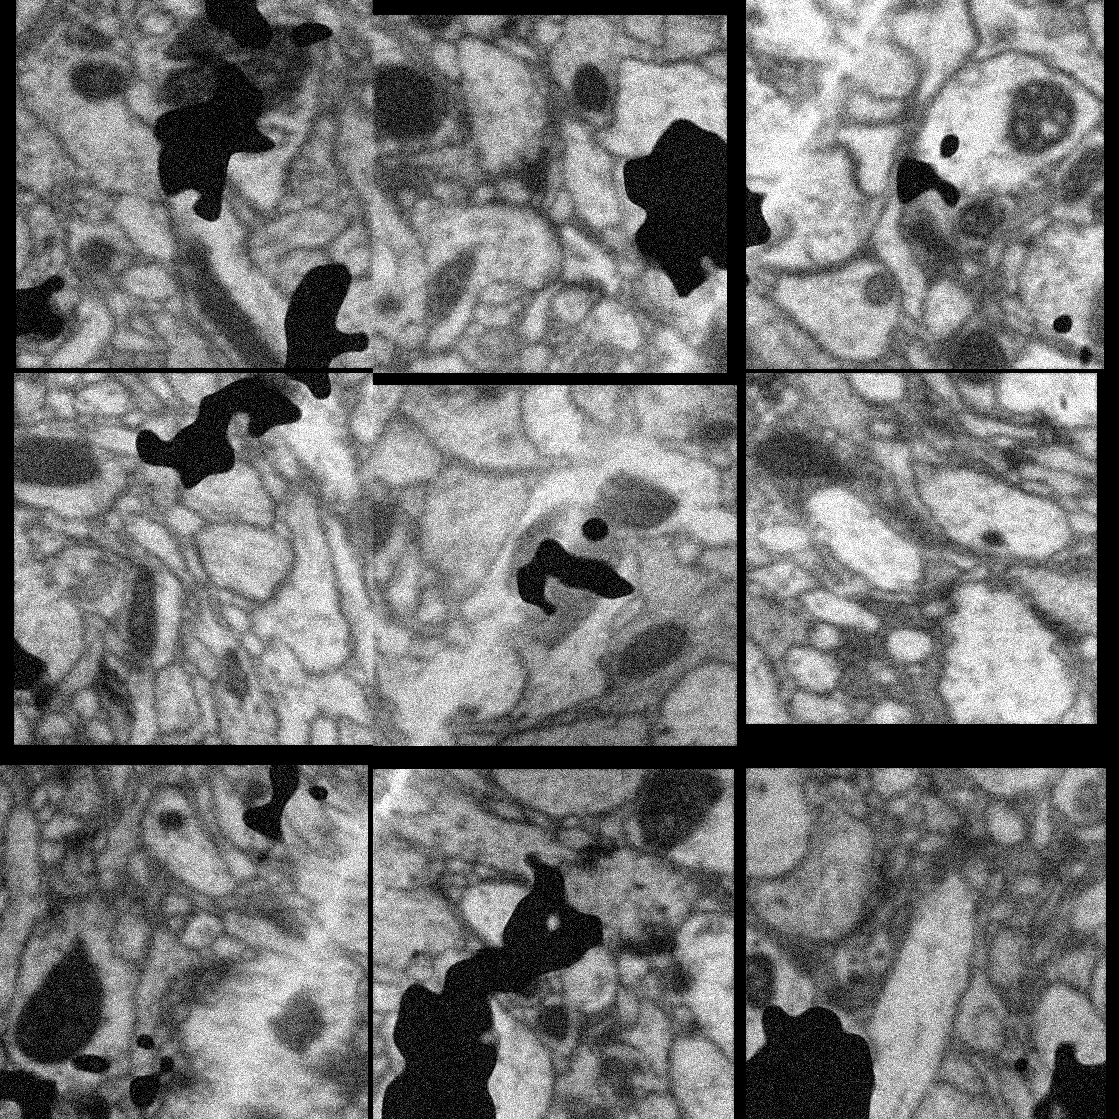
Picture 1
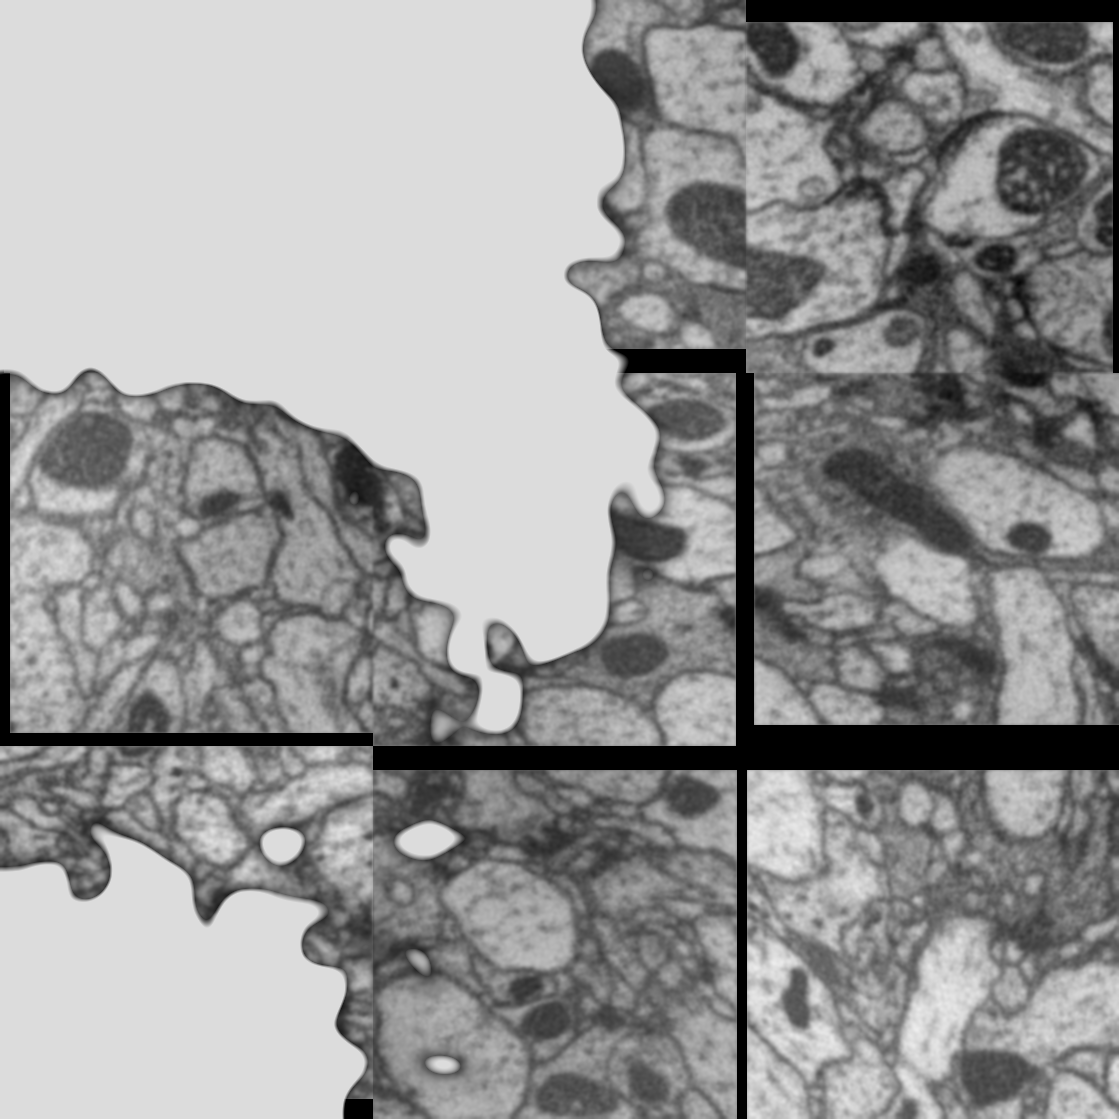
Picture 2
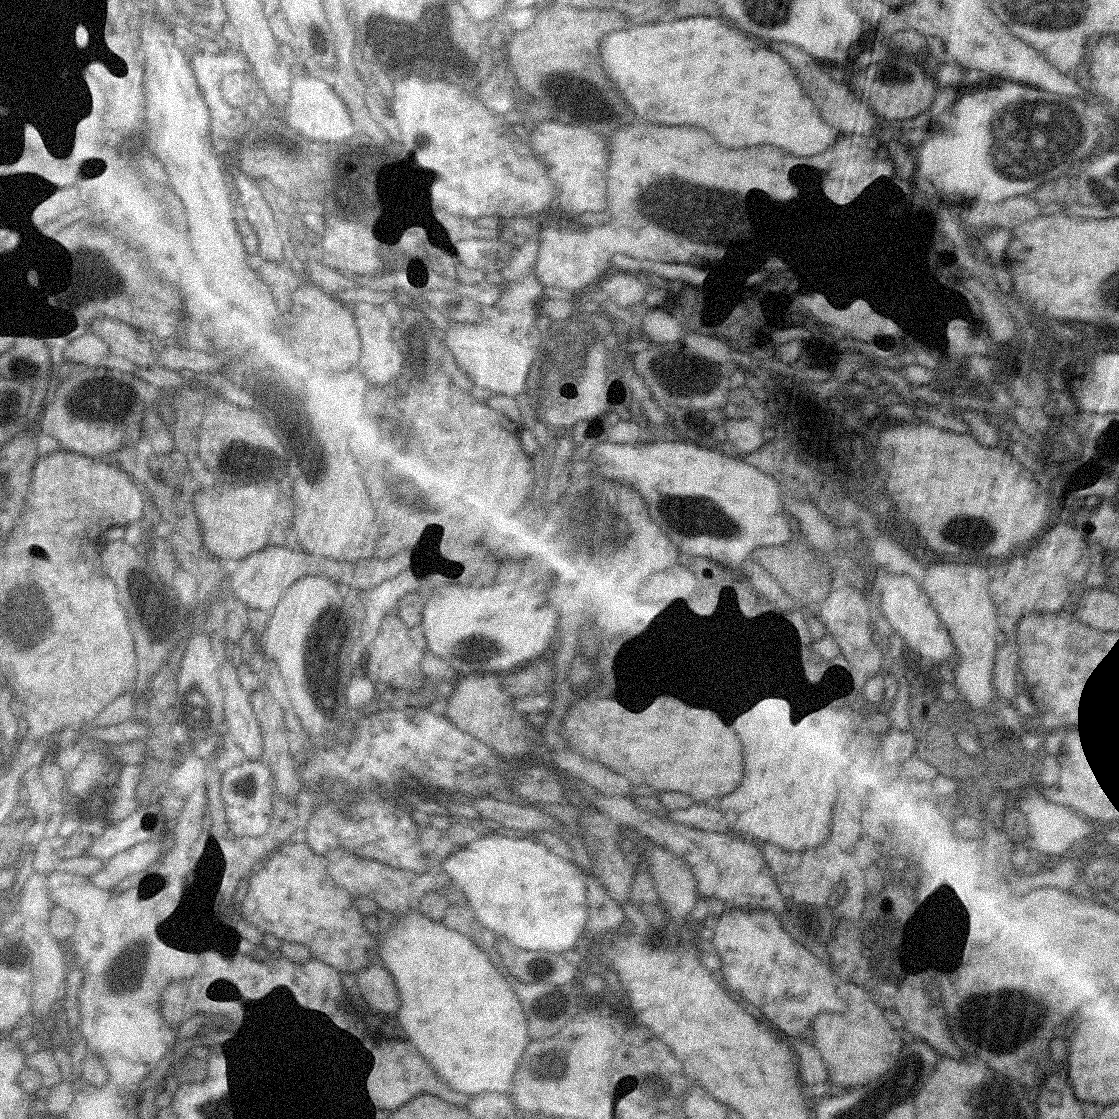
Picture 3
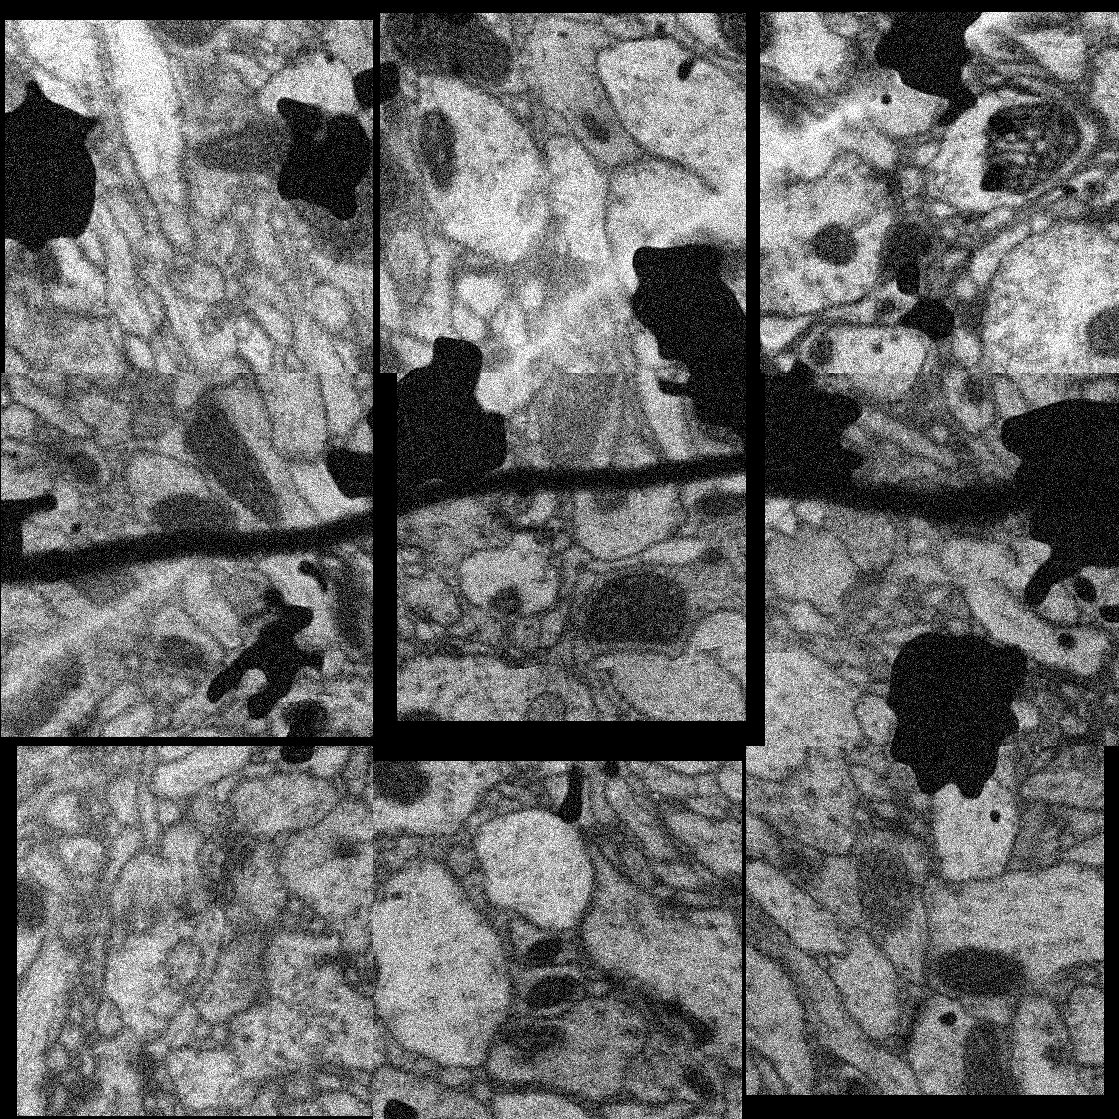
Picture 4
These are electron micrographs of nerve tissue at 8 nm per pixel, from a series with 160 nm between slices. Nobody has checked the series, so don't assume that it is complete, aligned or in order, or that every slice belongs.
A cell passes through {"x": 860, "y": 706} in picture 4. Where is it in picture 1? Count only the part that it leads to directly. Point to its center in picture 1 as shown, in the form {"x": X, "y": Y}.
{"x": 817, "y": 670}

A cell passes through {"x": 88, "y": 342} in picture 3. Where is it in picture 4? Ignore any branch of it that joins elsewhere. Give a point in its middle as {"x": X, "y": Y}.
{"x": 19, "y": 422}

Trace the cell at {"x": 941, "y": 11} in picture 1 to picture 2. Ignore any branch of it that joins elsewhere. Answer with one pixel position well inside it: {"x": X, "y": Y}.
{"x": 940, "y": 96}

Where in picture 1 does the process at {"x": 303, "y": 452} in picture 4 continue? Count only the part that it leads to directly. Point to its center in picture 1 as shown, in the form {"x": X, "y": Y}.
{"x": 371, "y": 326}

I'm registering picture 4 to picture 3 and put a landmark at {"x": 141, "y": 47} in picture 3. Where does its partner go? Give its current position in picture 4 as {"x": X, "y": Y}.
{"x": 116, "y": 48}

